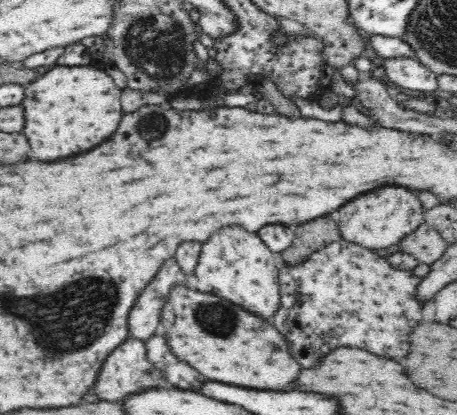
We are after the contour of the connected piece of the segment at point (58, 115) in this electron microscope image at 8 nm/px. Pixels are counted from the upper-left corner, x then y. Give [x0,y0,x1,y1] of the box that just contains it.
[21,65,123,162]

